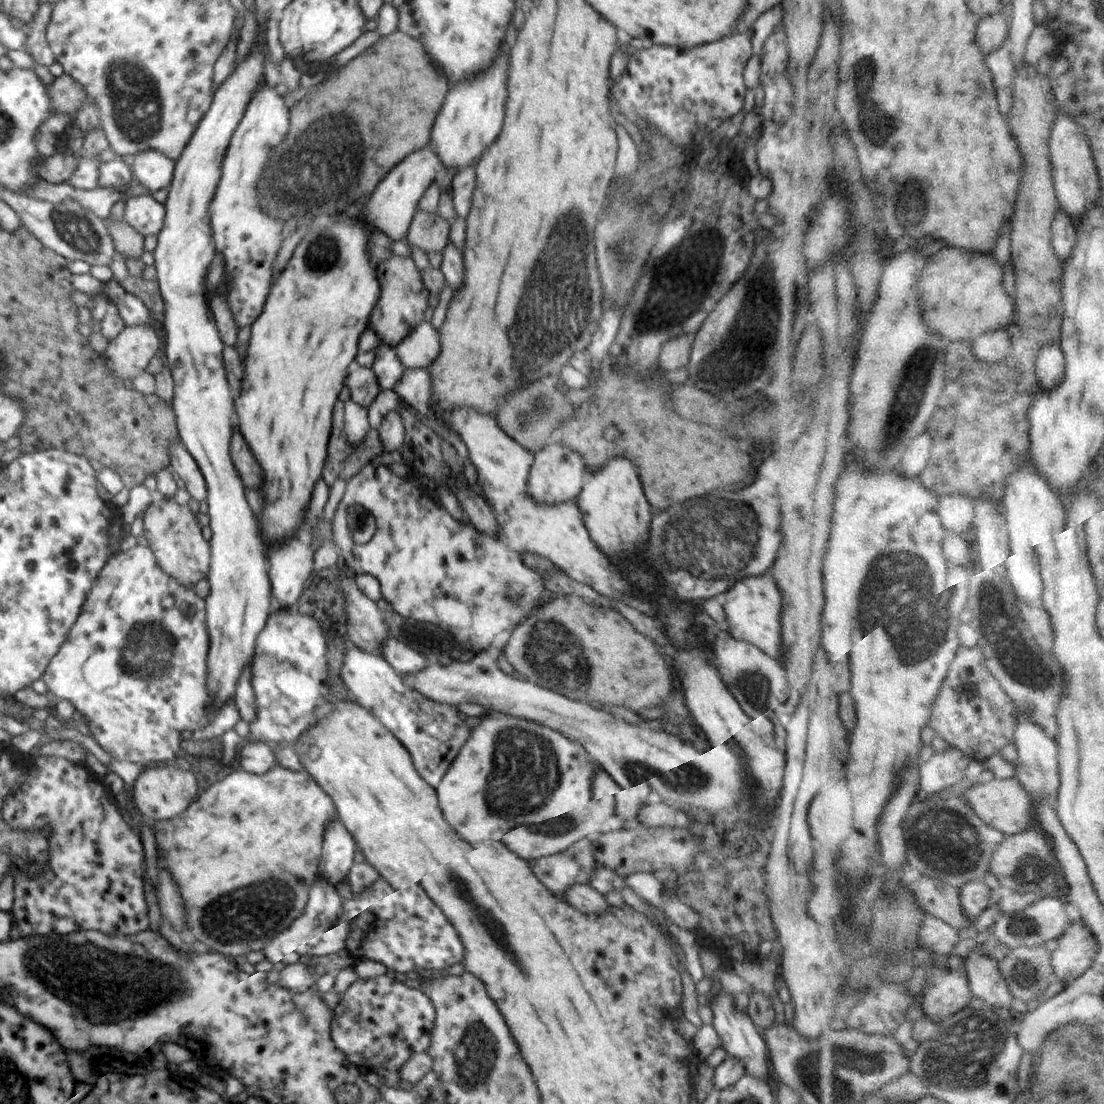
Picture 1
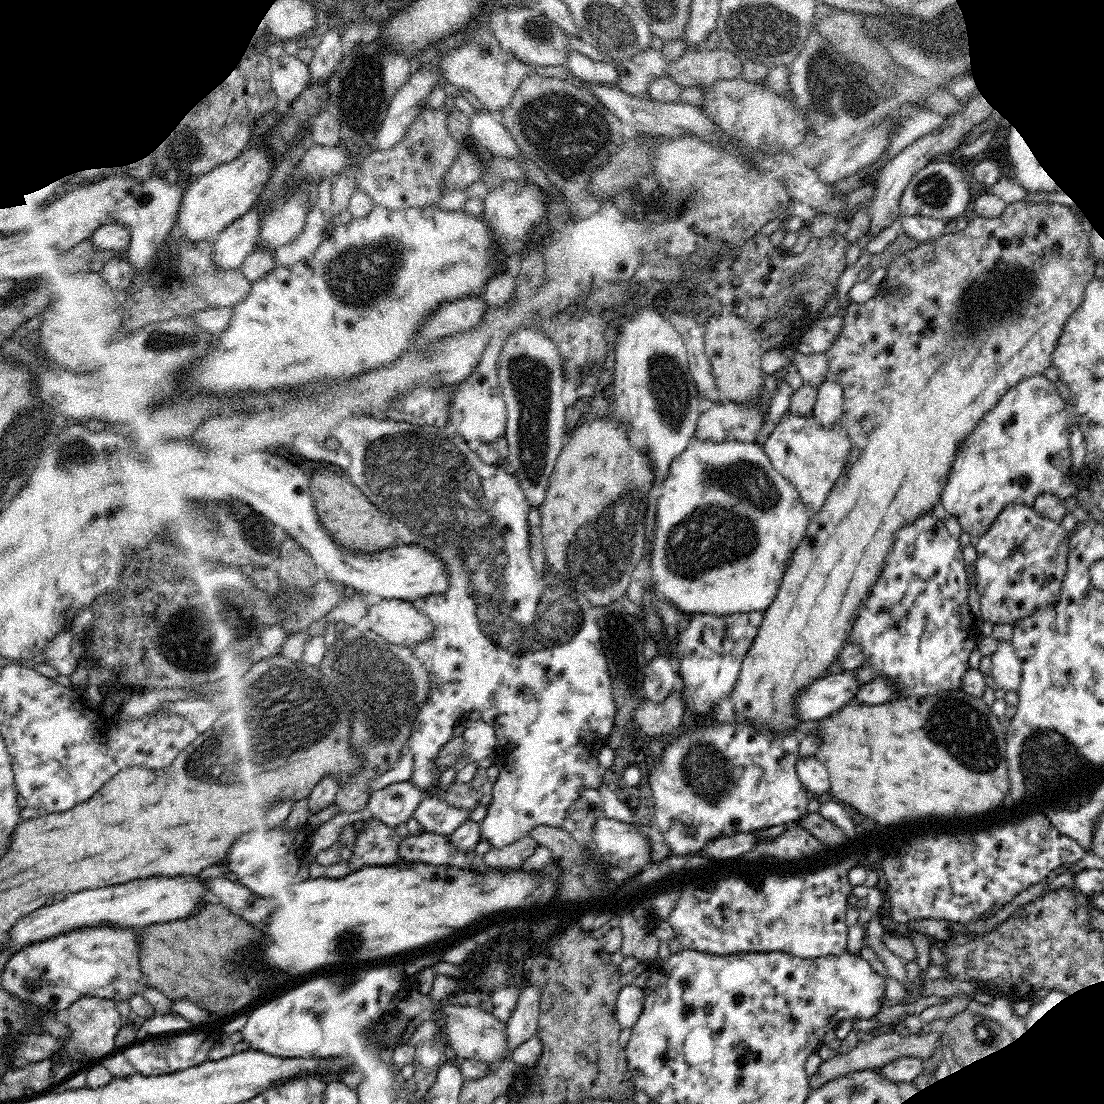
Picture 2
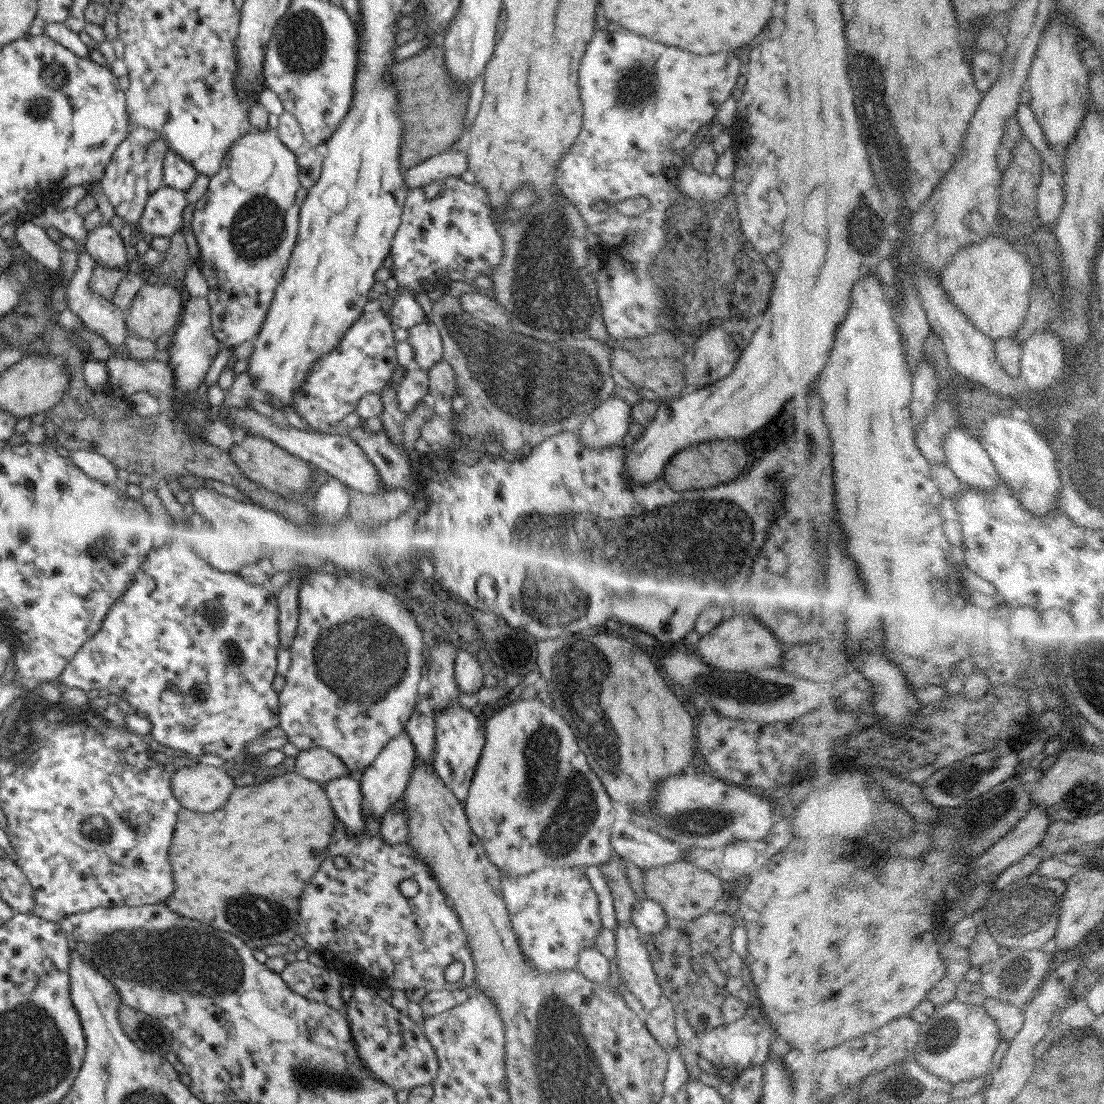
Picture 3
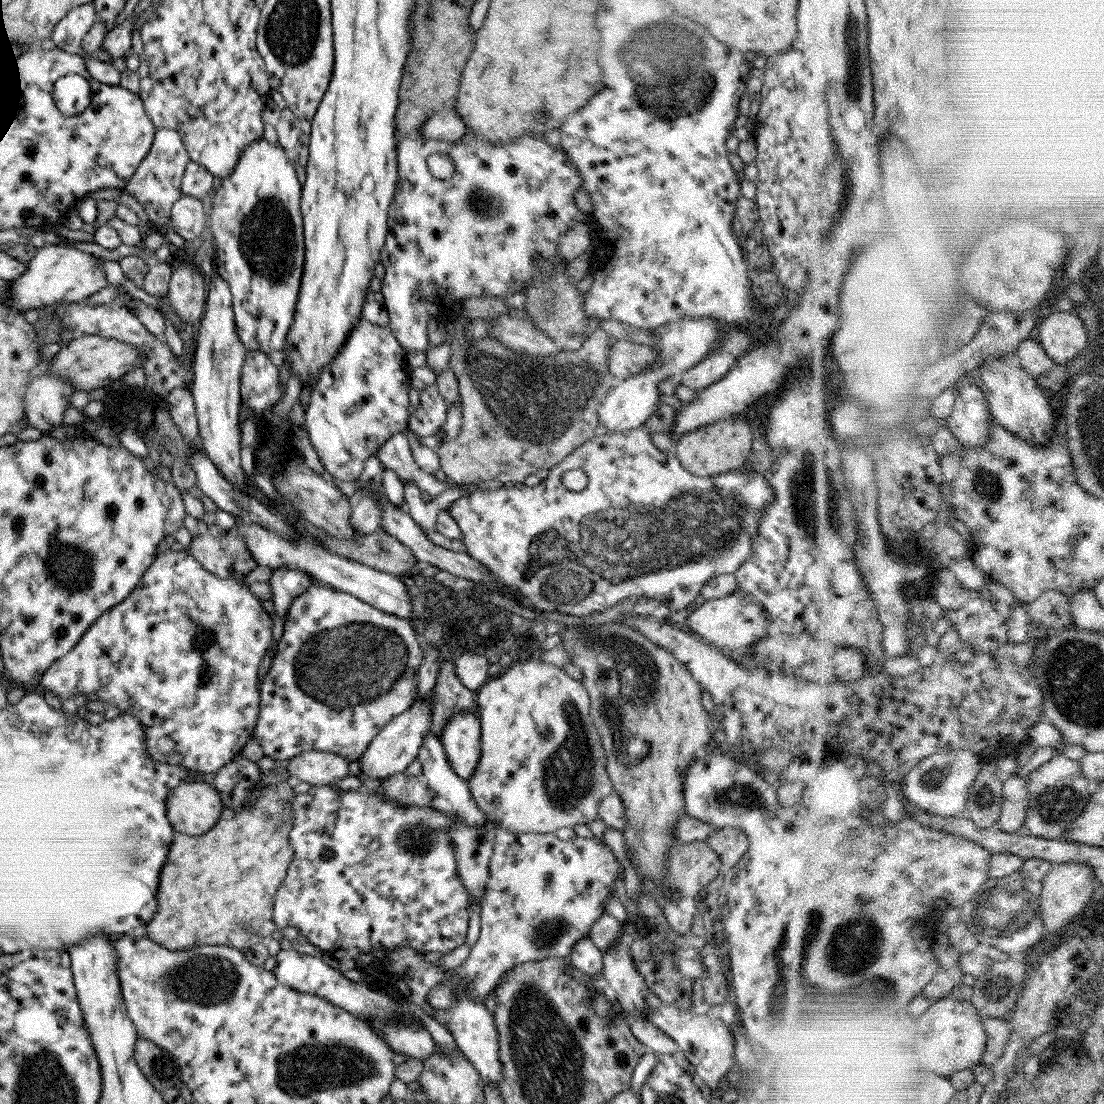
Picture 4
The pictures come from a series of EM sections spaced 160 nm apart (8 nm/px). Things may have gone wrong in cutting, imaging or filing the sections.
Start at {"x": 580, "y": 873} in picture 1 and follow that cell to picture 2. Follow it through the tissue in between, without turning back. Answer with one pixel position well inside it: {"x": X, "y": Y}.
{"x": 802, "y": 449}

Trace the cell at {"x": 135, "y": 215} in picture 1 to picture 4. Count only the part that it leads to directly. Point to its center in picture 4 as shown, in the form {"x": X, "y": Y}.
{"x": 187, "y": 219}

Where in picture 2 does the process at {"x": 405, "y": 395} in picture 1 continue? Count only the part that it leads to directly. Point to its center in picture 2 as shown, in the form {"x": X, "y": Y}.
{"x": 520, "y": 646}

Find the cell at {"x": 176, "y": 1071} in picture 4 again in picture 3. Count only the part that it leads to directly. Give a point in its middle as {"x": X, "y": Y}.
{"x": 147, "y": 1032}

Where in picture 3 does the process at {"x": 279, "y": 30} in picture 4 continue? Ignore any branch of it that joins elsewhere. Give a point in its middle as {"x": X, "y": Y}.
{"x": 311, "y": 65}

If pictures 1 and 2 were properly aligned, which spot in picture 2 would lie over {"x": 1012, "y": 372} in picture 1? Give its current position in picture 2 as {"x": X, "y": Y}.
{"x": 142, "y": 256}

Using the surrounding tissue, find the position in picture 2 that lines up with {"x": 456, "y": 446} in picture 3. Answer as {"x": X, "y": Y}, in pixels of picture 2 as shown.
{"x": 477, "y": 735}

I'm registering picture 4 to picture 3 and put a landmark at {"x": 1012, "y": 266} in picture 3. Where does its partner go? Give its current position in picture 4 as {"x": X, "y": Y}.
{"x": 1022, "y": 271}

